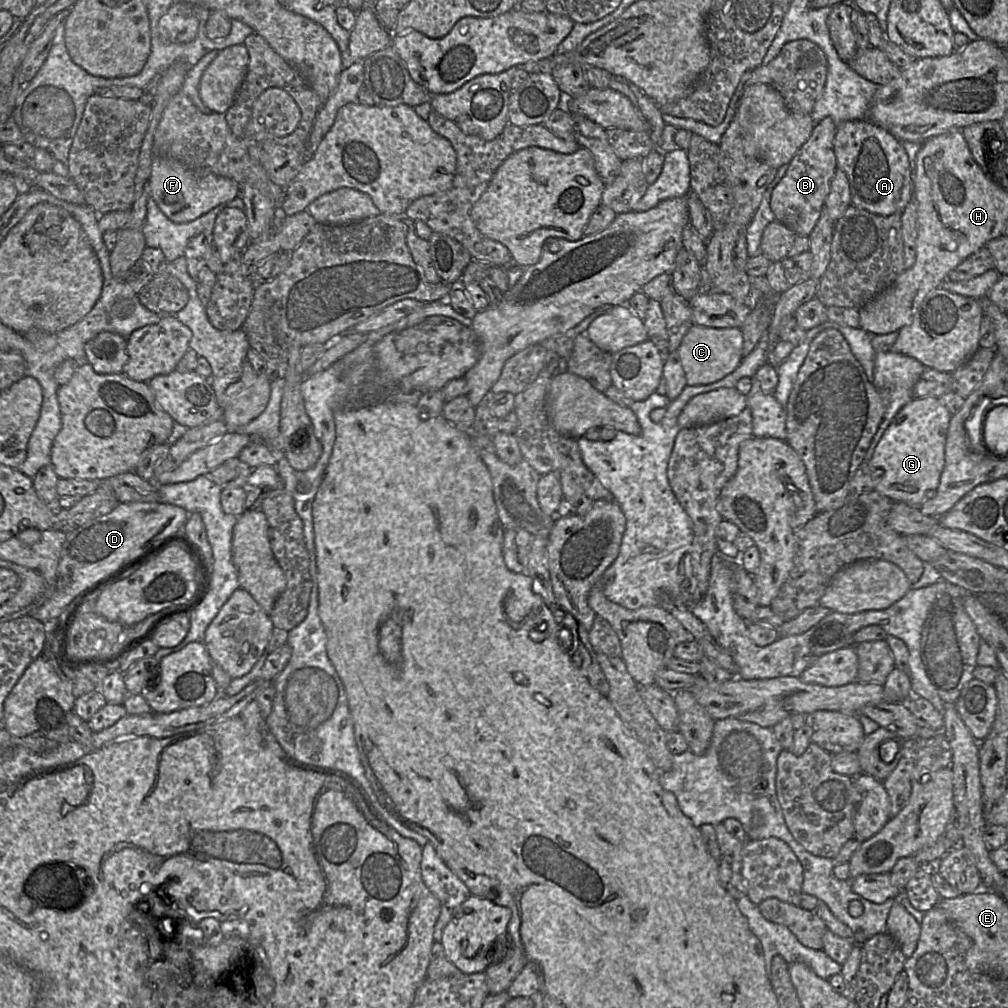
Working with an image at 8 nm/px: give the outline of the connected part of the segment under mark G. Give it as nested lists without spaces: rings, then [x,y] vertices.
[[[935,397],[912,398],[903,406],[883,433],[869,461],[873,471],[877,468],[884,471],[874,490],[893,502],[900,501],[919,508],[926,491],[936,490],[939,485],[945,463],[945,443],[951,416],[948,409]]]

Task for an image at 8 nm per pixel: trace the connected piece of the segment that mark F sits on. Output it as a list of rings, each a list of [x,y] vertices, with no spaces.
[[[167,158],[153,159],[149,187],[150,197],[162,213],[174,223],[191,222],[216,206],[234,200],[240,194],[240,185],[231,178],[194,171],[176,160]]]

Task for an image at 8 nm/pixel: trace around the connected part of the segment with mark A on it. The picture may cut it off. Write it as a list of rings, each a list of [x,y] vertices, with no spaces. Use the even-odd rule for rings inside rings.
[[[868,120],[842,122],[838,125],[834,138],[834,153],[837,168],[842,170],[849,180],[852,205],[874,214],[889,216],[902,212],[913,200],[913,180],[907,152],[901,142],[883,128]]]

